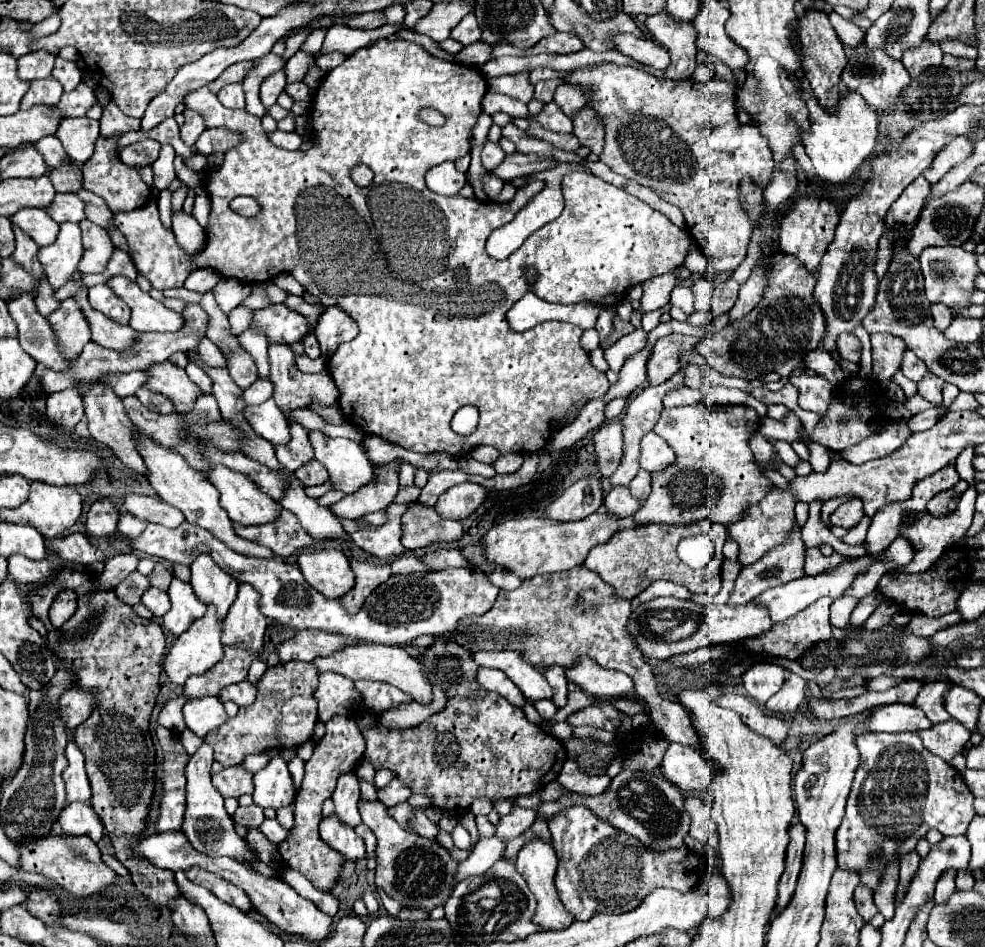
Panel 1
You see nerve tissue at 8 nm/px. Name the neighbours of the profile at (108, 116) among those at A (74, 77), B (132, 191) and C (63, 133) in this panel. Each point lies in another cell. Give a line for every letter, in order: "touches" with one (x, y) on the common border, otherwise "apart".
A: apart
B: touches (108, 137)
C: touches (99, 128)

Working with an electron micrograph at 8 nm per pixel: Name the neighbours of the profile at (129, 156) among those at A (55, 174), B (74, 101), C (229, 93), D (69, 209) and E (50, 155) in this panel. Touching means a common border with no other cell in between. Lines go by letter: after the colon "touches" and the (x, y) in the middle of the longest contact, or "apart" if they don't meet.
A: apart
B: apart
C: apart
D: apart
E: apart

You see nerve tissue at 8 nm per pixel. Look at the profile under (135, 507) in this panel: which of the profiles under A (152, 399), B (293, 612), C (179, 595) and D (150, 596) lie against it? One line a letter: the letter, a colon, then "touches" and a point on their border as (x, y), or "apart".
A: apart
B: touches (165, 526)
C: apart
D: apart

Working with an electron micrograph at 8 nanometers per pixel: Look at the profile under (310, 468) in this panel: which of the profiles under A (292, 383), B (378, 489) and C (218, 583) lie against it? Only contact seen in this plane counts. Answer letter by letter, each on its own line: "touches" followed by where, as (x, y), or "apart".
A: apart
B: apart
C: apart

